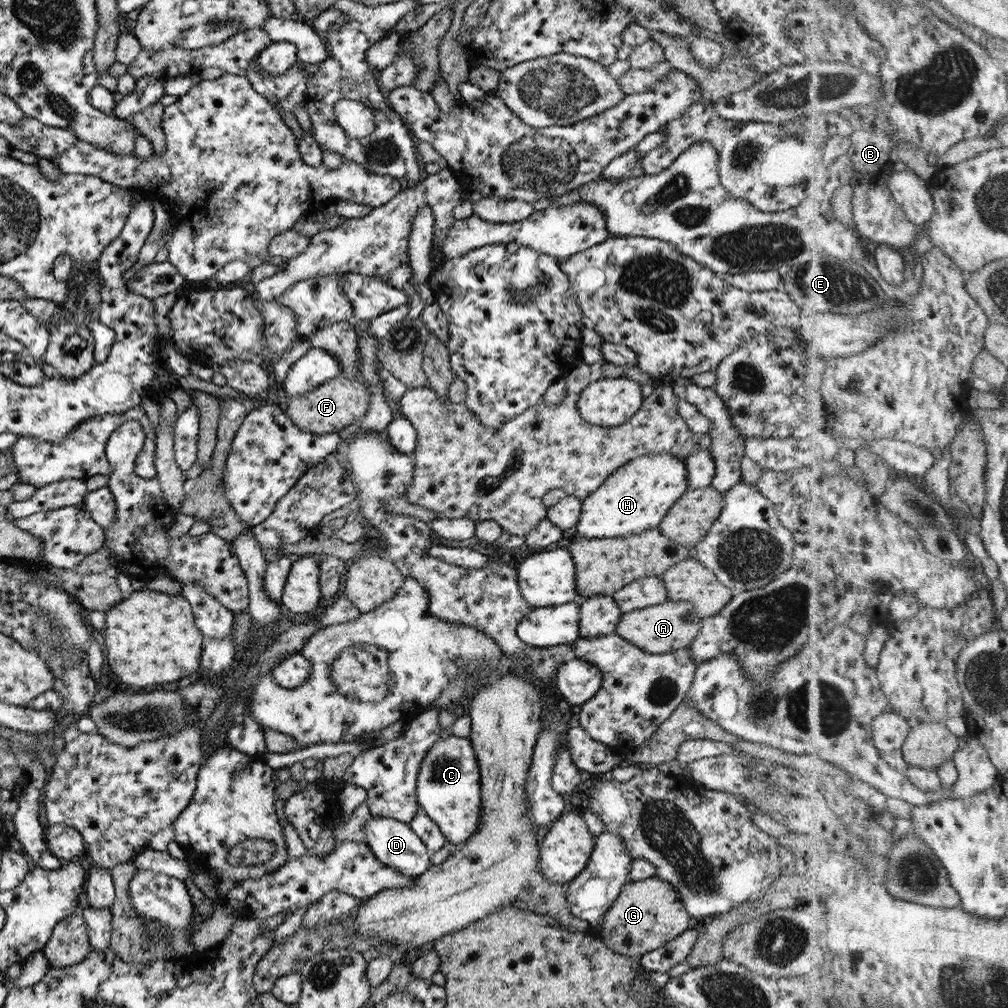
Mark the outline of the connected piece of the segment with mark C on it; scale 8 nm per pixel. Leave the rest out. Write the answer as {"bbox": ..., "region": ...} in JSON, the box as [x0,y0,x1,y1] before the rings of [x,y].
{"bbox":[415,734,480,848],"region":[[[450,734],[445,739],[438,738],[422,757],[416,775],[415,794],[420,810],[428,816],[455,848],[463,844],[475,831],[480,815],[480,780],[478,764],[469,738],[457,738]]]}

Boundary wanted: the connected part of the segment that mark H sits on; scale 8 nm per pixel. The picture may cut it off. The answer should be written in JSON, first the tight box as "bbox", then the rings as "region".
{"bbox":[575,453,687,539],"region":[[[669,453],[642,454],[609,474],[580,506],[575,532],[582,539],[627,537],[656,528],[667,509],[687,490],[685,462]]]}

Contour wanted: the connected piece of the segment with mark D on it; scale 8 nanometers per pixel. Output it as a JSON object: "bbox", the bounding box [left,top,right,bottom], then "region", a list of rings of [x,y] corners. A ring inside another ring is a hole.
{"bbox":[363,816,430,877],"region":[[[371,816],[363,827],[363,832],[365,844],[371,849],[376,859],[381,861],[381,864],[413,877],[420,875],[429,868],[430,852],[409,828],[409,825],[392,818]]]}

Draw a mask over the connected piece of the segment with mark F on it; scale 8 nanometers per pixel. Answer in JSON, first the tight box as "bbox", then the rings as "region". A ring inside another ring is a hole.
{"bbox":[283,375,369,433],"region":[[[337,375],[301,396],[289,396],[283,406],[283,412],[289,421],[309,433],[338,433],[352,422],[357,423],[365,415],[369,407],[369,398],[369,391],[363,383]]]}

